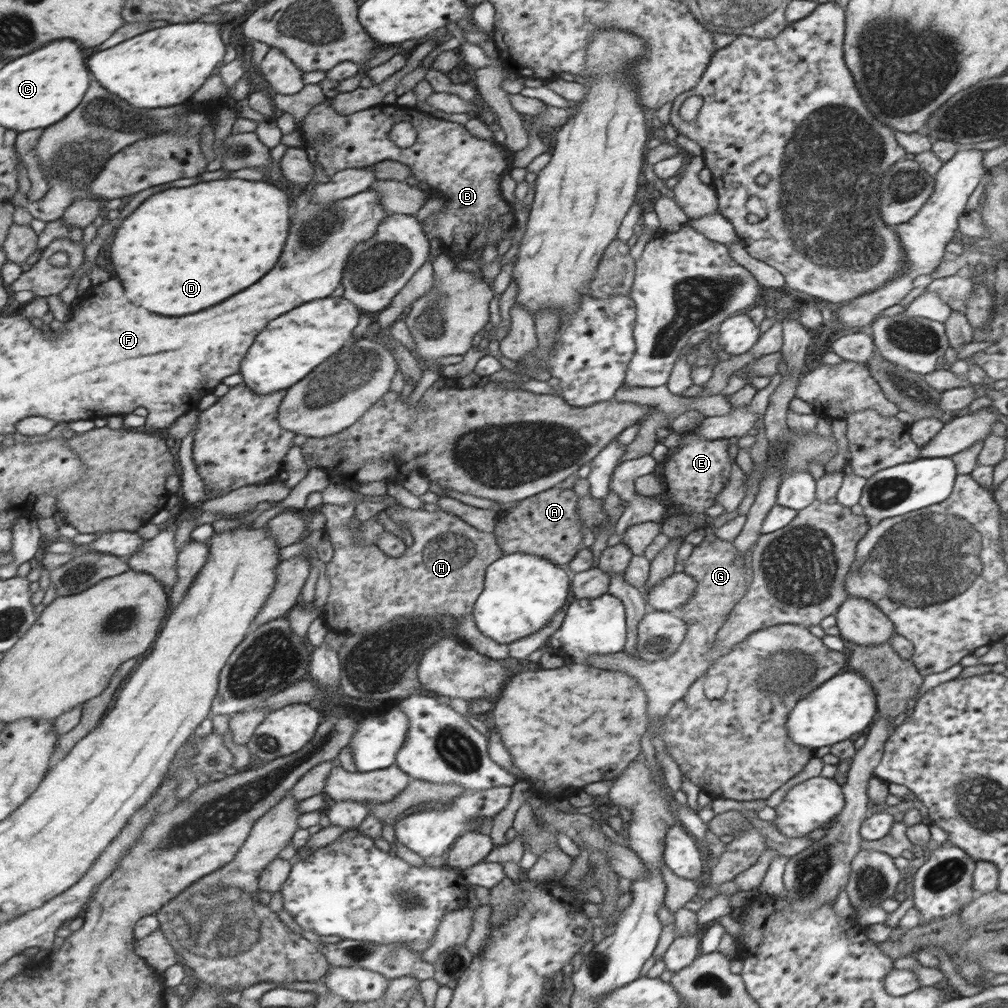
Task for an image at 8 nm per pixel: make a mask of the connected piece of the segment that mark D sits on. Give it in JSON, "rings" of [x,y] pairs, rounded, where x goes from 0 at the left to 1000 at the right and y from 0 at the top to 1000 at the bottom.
{"rings":[[[227,177],[227,179],[211,179],[211,181],[201,181],[201,183],[193,183],[188,187],[170,187],[164,188],[156,194],[150,194],[136,210],[132,210],[116,228],[112,244],[110,244],[110,258],[112,264],[116,268],[116,274],[120,276],[120,280],[124,280],[124,288],[128,288],[128,296],[132,296],[132,300],[136,300],[146,308],[152,308],[154,312],[164,312],[164,313],[186,313],[186,312],[193,312],[199,310],[203,306],[209,306],[213,302],[223,300],[225,296],[241,290],[243,286],[255,282],[267,268],[273,266],[275,258],[279,256],[279,248],[283,246],[285,234],[287,234],[287,226],[289,226],[289,212],[287,212],[289,200],[287,194],[265,181],[247,181],[247,179],[237,179],[237,177]]]}

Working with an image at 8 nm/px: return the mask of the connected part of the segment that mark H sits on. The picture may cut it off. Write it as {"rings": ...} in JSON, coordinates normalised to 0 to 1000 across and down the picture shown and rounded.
{"rings":[[[349,498],[344,502],[334,502],[333,500],[321,499],[317,506],[324,512],[323,519],[323,529],[326,531],[326,536],[329,538],[329,543],[331,544],[331,553],[323,560],[323,571],[326,573],[328,579],[327,588],[320,605],[320,613],[323,615],[323,619],[328,625],[337,625],[346,629],[354,628],[355,630],[359,627],[370,626],[376,620],[382,619],[385,615],[400,610],[401,612],[421,612],[422,610],[447,610],[448,612],[459,612],[465,610],[468,606],[468,601],[472,598],[472,594],[475,592],[477,586],[480,585],[480,567],[484,564],[485,561],[488,561],[490,557],[499,552],[499,547],[497,547],[496,540],[493,540],[492,532],[488,529],[475,528],[456,516],[452,511],[441,508],[439,506],[425,508],[421,505],[406,505],[400,503],[400,505],[386,507],[383,509],[386,515],[392,516],[394,519],[399,519],[401,524],[404,524],[410,537],[408,542],[402,544],[401,550],[398,550],[396,554],[388,554],[382,551],[381,548],[375,546],[373,542],[360,542],[354,537],[354,532],[352,532],[352,526],[348,526],[348,514],[352,510],[352,501],[354,498]]]}

